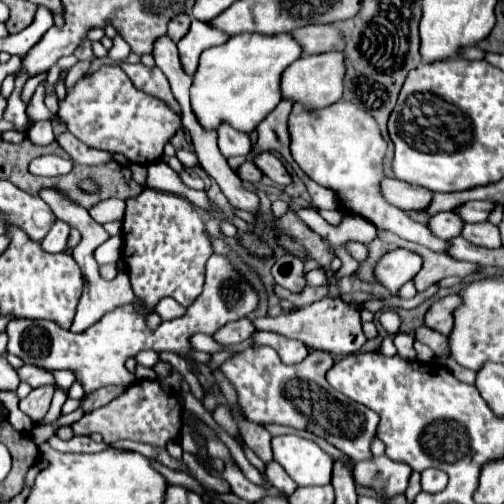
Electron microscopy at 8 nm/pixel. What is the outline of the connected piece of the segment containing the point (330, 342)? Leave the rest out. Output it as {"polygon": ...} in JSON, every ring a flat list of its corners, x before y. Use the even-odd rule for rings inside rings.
{"polygon":[[321,298,313,304,307,304,295,312,285,312,281,316,263,316,253,320,255,330,267,330,281,334,285,338,293,338,303,342,309,348,329,352,333,356,347,356,353,352,359,352,359,348,367,342,363,330,361,330,361,318,359,312,341,302,339,298]]}

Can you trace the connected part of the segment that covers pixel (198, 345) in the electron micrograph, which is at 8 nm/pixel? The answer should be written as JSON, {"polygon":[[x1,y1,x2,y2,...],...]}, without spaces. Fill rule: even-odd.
{"polygon":[[193,334,193,336,189,338,189,344,191,344,191,348,193,348,193,350,209,352,209,354,223,350,223,348,221,348,221,346,217,346,217,342,213,342,213,338,211,338,211,336,207,336,207,334]]}

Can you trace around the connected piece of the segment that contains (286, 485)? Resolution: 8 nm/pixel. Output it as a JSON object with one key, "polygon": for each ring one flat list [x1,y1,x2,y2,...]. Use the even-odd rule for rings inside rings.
{"polygon":[[277,462,267,464,267,478,269,478,271,486,275,486,277,490,281,490,281,492,287,494,287,496,297,490,297,484,289,478,289,474,287,474]]}

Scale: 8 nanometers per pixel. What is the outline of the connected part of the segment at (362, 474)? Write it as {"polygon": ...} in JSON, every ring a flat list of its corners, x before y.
{"polygon":[[379,456,373,462,357,462,353,474,359,486,367,486,375,494,389,500,405,492,411,470,403,462,389,462,389,458]]}

